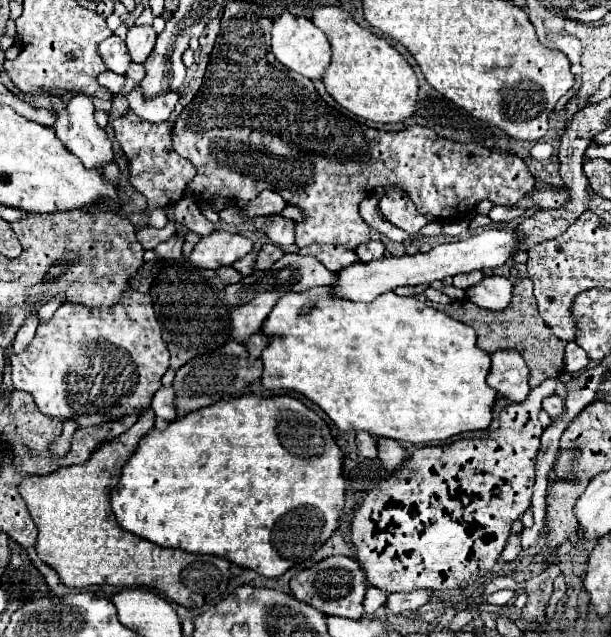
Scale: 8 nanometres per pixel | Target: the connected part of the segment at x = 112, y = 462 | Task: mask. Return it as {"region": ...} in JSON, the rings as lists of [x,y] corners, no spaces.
{"region":[[[152,410],[142,412],[130,430],[98,446],[86,464],[66,466],[42,478],[26,478],[18,490],[38,528],[36,550],[40,560],[52,566],[66,586],[146,586],[188,610],[200,610],[224,596],[230,562],[220,556],[188,554],[148,542],[120,528],[110,508],[110,488],[118,484],[122,468],[136,452],[142,436],[154,428],[154,418]]]}

